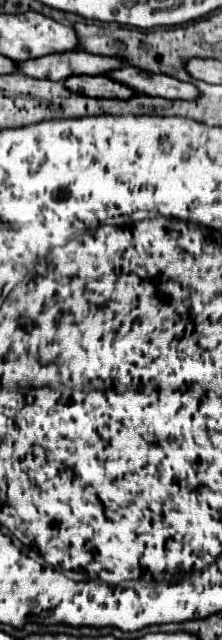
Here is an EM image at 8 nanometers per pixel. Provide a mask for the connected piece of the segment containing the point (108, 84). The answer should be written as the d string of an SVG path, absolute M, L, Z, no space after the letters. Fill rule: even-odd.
M70 76L64 80L64 86L76 94L94 96L94 98L130 98L134 90L124 88L122 84L108 80L106 76Z

